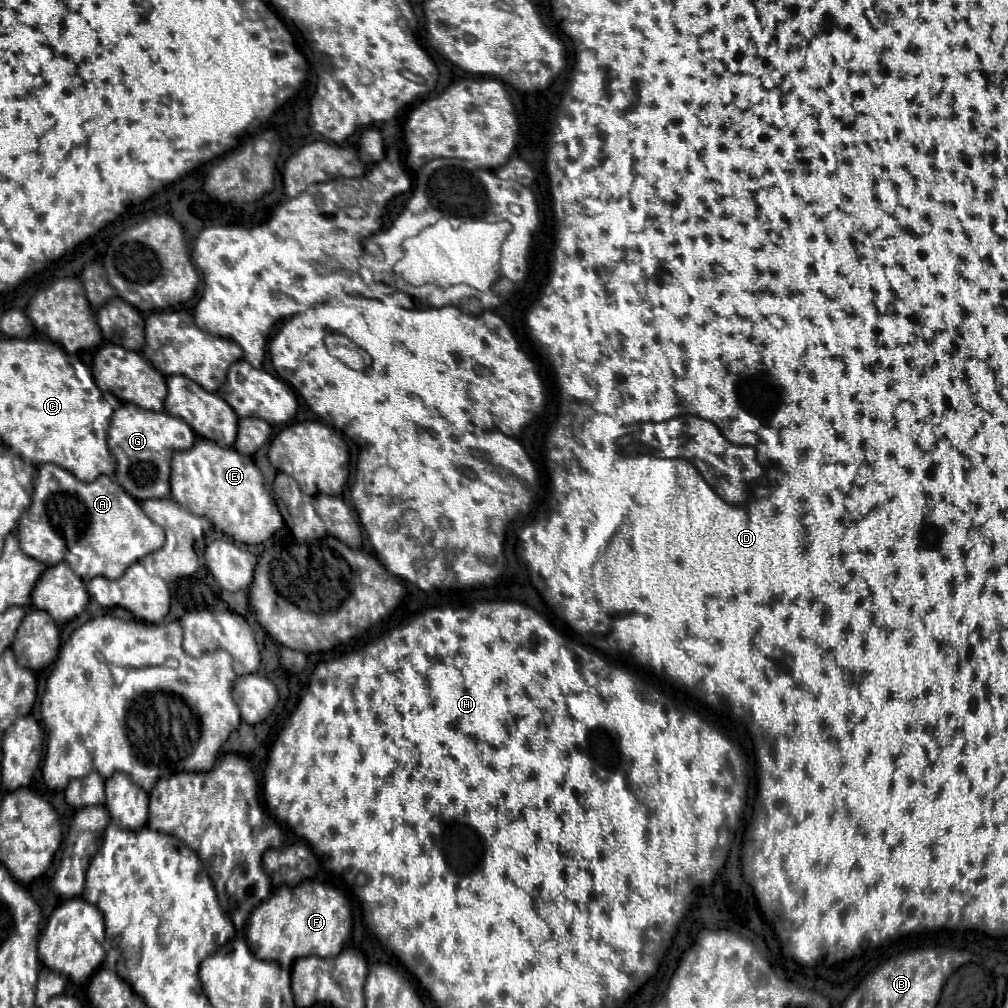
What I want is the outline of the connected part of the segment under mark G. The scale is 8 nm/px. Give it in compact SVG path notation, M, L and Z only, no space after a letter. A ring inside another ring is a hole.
M122 404L114 410L108 428L108 448L116 458L116 480L136 500L168 498L170 496L170 460L174 452L194 444L194 430L176 416L152 412L136 404Z

